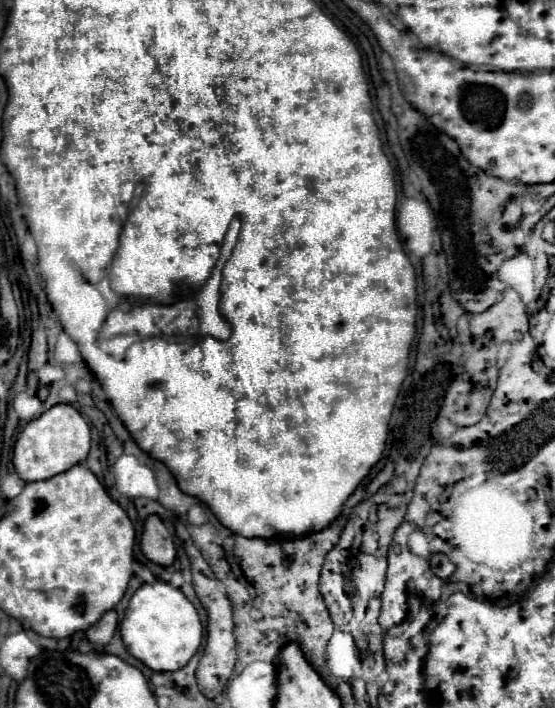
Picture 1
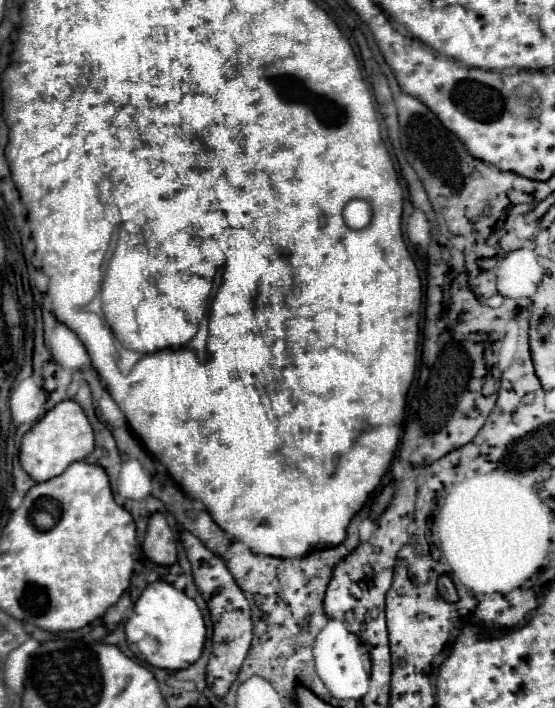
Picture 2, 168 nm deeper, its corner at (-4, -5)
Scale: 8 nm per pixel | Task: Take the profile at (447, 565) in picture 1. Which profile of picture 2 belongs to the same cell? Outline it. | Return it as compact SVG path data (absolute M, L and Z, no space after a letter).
M443 574L441 578L439 578L439 596L445 600L445 602L457 602L459 598L457 598L457 590L455 590L455 586L453 586L453 580L447 576L447 574Z

